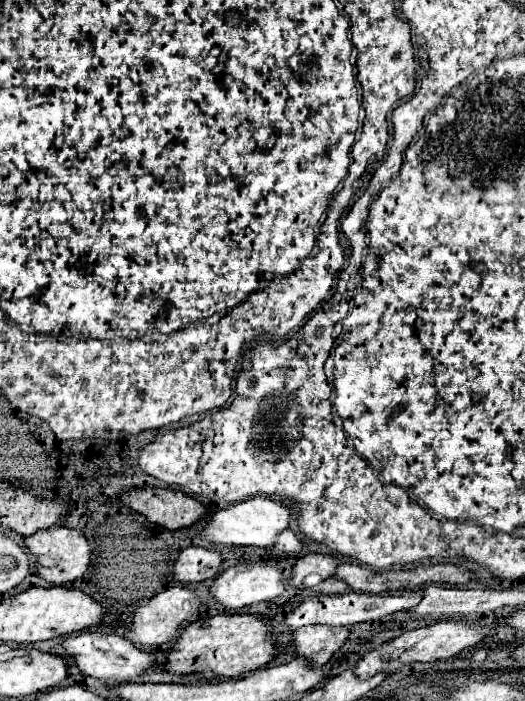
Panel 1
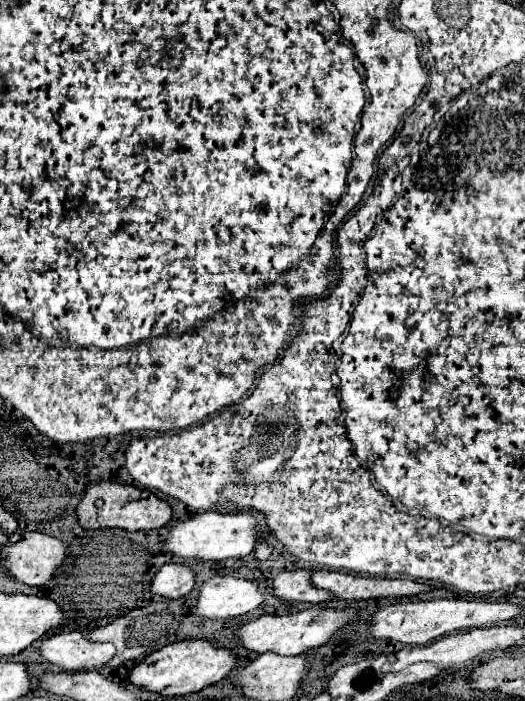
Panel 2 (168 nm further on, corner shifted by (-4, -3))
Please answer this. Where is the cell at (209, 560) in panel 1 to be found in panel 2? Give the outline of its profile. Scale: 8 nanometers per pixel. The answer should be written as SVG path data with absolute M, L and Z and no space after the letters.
M164 565L152 579L150 579L150 591L152 595L158 595L162 599L182 599L186 597L194 587L196 573L186 565Z

